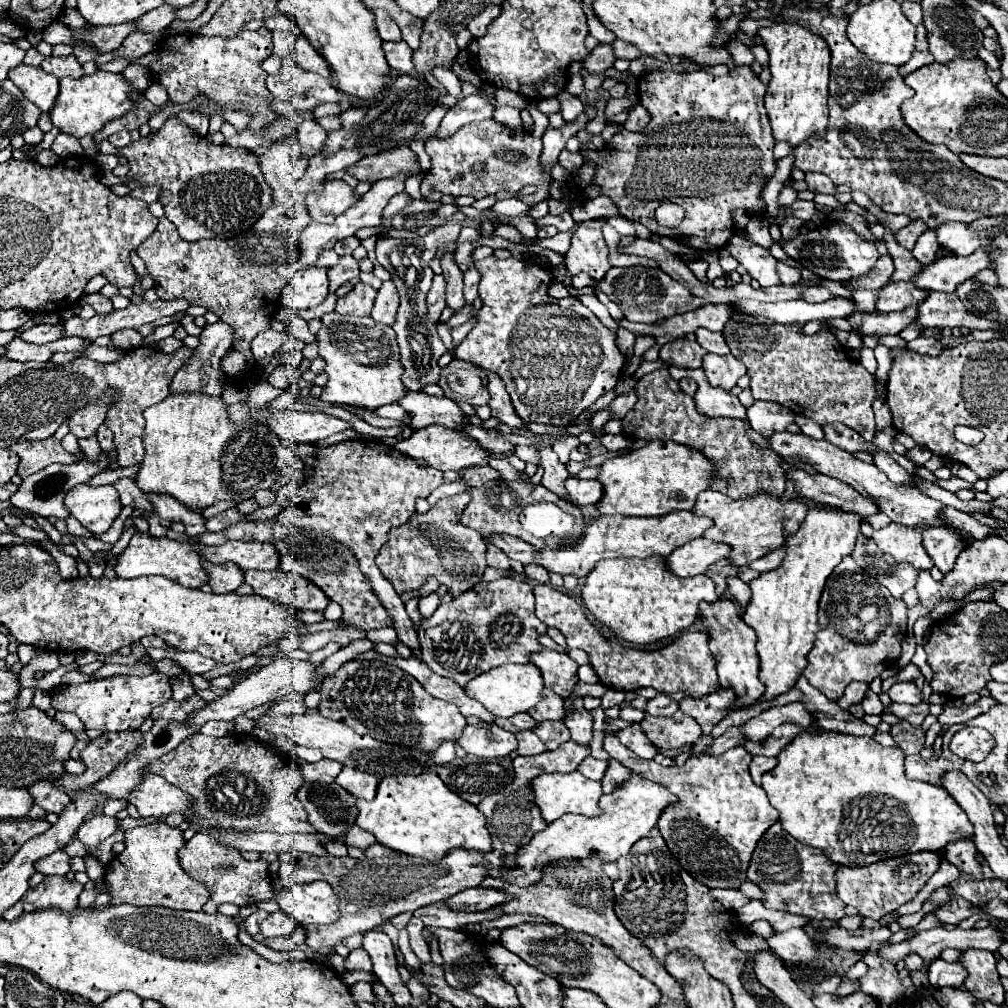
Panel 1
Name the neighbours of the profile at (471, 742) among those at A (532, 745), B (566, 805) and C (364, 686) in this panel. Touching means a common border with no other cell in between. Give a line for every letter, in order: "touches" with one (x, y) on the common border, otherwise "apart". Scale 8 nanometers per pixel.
A: touches (517, 741)
B: apart
C: touches (462, 732)

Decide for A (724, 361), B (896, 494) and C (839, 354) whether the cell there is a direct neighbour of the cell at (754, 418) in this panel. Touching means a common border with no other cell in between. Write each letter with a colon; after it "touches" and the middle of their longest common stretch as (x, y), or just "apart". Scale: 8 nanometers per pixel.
A: apart
B: touches (764, 437)
C: touches (778, 404)

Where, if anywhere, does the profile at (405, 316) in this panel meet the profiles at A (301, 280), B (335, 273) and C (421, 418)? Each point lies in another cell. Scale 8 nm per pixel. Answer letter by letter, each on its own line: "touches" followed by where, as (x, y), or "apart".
A: apart
B: apart
C: touches (413, 390)

